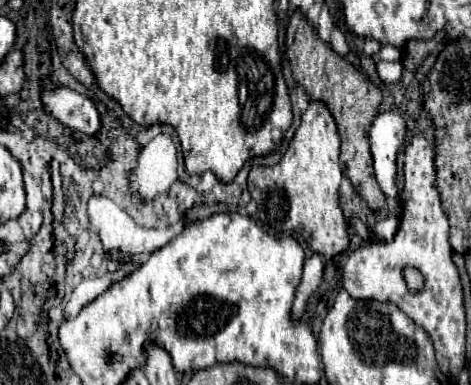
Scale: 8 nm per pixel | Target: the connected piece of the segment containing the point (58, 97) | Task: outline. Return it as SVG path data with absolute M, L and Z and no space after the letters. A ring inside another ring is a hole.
M58 87L54 91L44 93L42 103L56 121L70 129L82 131L90 137L98 135L102 129L102 117L94 101L86 95L80 95L66 87Z

